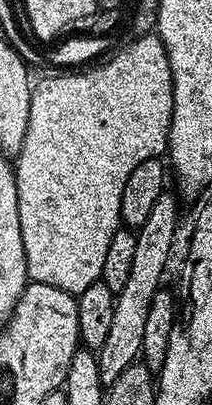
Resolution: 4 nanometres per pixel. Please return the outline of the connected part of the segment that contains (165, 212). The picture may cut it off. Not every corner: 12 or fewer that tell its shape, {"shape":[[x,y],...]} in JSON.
{"shape":[[164,191],[135,233],[125,287],[115,294],[109,335],[97,350],[112,385],[140,360],[149,303],[164,284],[179,225]]}

